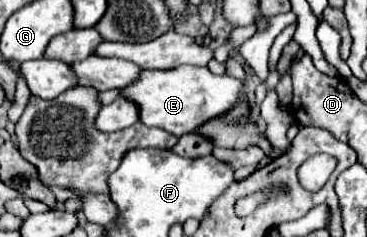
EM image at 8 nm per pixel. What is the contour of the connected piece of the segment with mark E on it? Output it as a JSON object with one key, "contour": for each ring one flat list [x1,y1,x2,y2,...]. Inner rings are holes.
{"contour":[[183,65,169,71,143,71,135,85,123,89,123,97,131,97,139,105,141,123,161,127,175,137,195,131,205,121,229,113,245,93,245,83,229,75,215,75,207,67]]}

